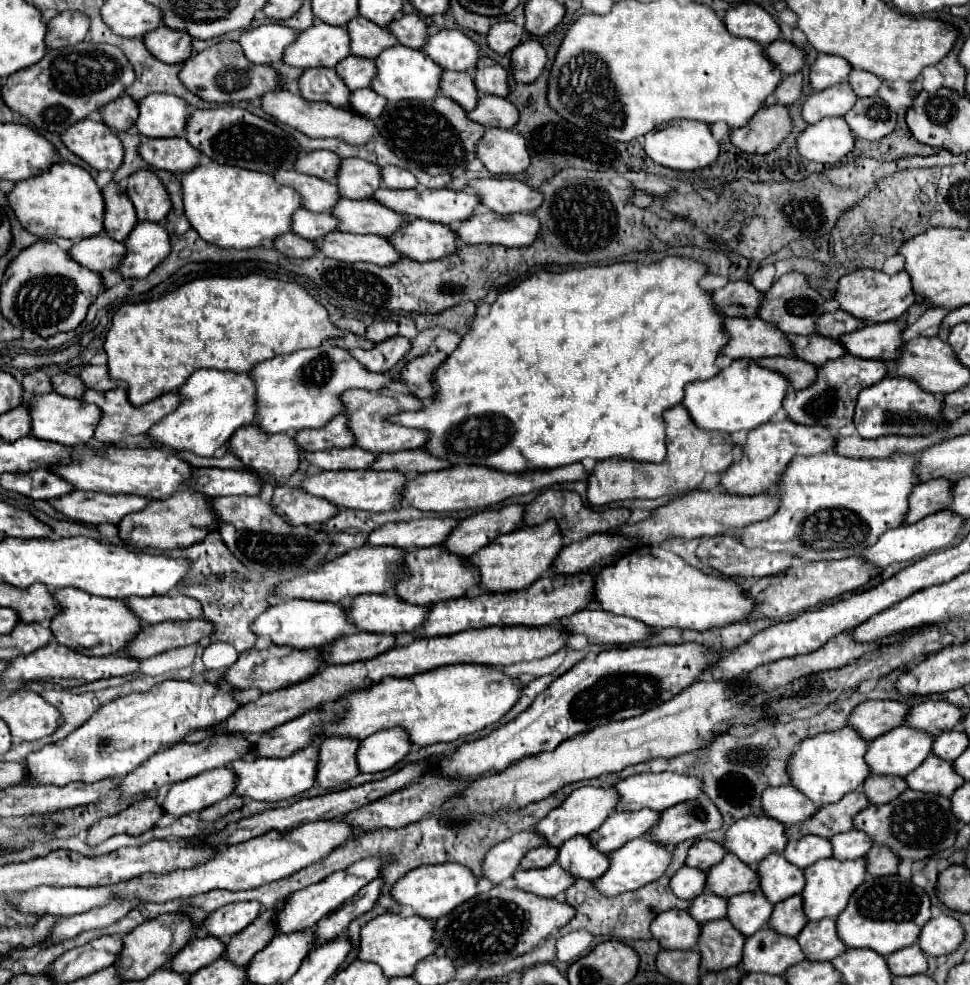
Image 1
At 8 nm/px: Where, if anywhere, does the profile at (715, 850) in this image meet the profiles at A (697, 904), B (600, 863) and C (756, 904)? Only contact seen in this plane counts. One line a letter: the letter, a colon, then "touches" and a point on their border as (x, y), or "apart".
A: apart
B: apart
C: apart

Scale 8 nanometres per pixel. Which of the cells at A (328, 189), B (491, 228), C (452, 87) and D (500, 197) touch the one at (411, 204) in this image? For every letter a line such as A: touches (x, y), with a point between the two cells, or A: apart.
A: apart
B: touches (465, 219)
C: apart
D: touches (475, 195)

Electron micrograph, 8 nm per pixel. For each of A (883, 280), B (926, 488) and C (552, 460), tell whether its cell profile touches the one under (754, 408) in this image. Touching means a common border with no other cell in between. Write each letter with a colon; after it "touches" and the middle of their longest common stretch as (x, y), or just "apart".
A: apart
B: apart
C: touches (695, 380)

